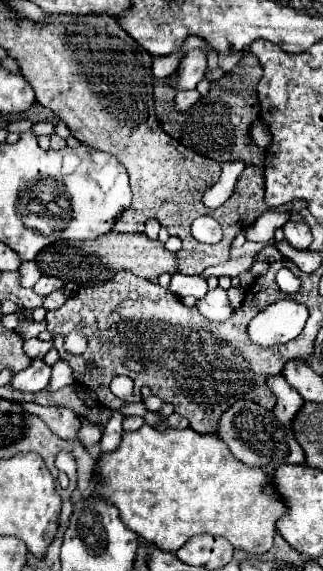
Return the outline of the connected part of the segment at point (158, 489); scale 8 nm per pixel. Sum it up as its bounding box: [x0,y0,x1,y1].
[95,424,283,554]

